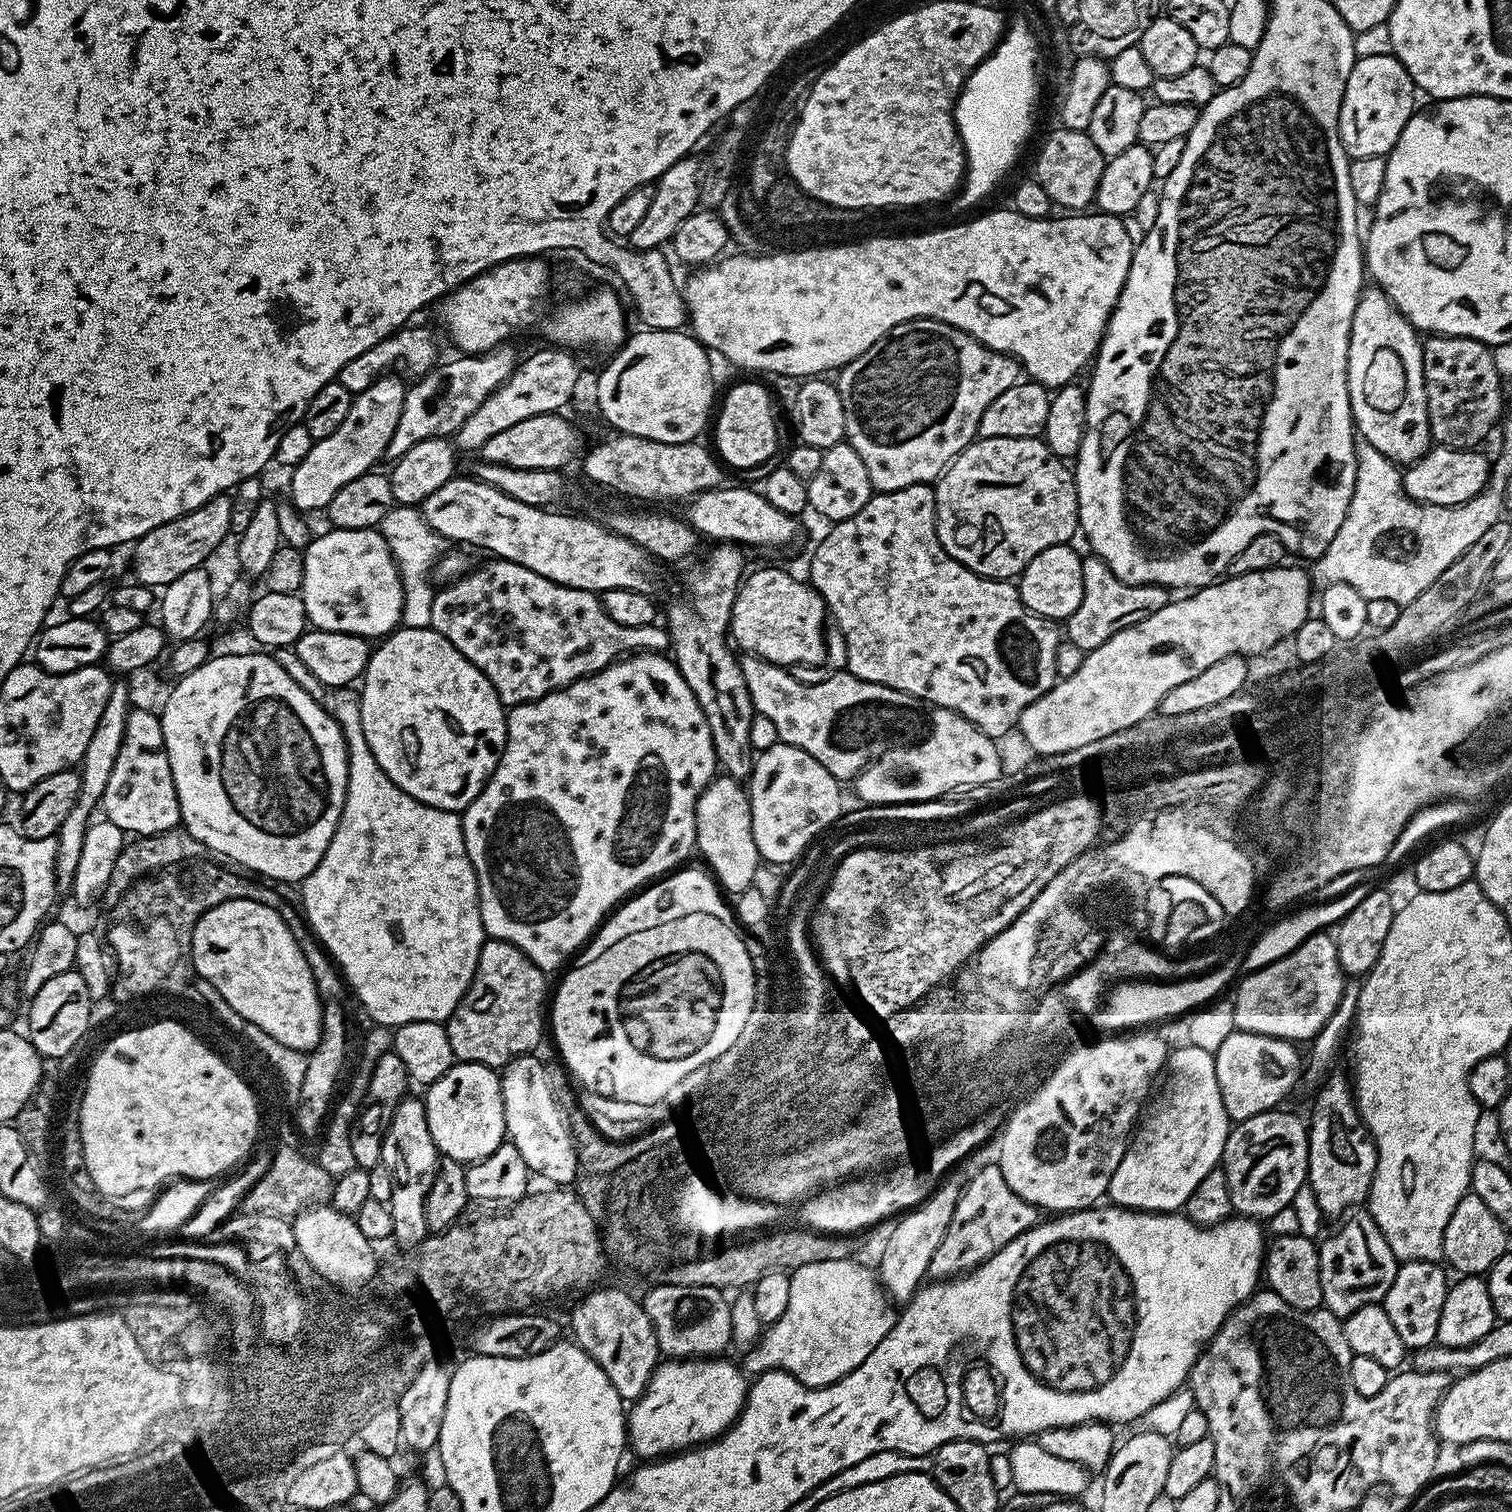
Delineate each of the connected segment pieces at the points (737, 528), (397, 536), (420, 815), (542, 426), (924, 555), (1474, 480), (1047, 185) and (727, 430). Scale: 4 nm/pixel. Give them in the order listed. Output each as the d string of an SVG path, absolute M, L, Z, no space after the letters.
M721 486L709 492L699 492L687 505L686 520L701 537L709 536L712 542L727 542L737 546L749 544L752 548L784 548L796 540L801 521L790 514L782 514L770 506L759 491L748 488Z
M394 506L378 526L396 559L400 571L400 581L404 587L404 614L402 624L405 628L427 628L430 625L430 606L434 595L428 589L427 576L433 575L437 562L446 551L446 541L424 521L423 511L416 506Z
M352 686L338 688L334 692L334 700L335 696L334 715L348 747L348 793L340 821L334 830L334 838L330 838L330 846L326 846L326 854L322 854L318 866L302 881L303 919L306 921L311 935L319 941L324 952L338 965L347 987L349 984L356 991L361 1006L373 1016L372 1020L377 1025L399 1026L410 1022L447 1021L458 1006L458 1002L464 997L466 989L472 984L478 954L486 939L484 923L480 917L480 891L476 885L476 871L466 850L461 813L447 812L441 808L418 802L410 794L406 794L406 790L402 790L396 785L382 770L382 766L378 766L378 762L366 742L366 734L362 730L359 691Z
M551 412L534 418L526 418L526 422L518 422L506 430L494 434L490 442L486 442L478 450L479 455L487 463L514 466L518 470L564 470L572 459L579 457L580 432L564 417L564 414Z
M915 484L914 486L906 486L902 490L894 490L893 492L876 492L868 499L866 506L862 506L862 510L858 510L858 514L854 514L854 518L846 518L845 520L837 520L831 525L832 528L824 537L820 540L820 545L812 552L812 580L810 579L811 587L815 588L816 593L821 596L824 600L824 607L830 613L834 619L835 627L840 629L840 633L844 635L844 641L846 642L846 658L848 659L846 668L847 671L851 672L853 676L862 678L866 682L874 682L877 686L883 686L885 688L893 688L898 690L901 694L908 698L915 698L917 701L925 700L926 703L932 704L936 708L945 708L951 712L956 712L962 718L966 718L970 723L976 728L981 728L983 732L993 738L1001 738L1008 731L1015 729L1020 723L1020 715L1022 710L1026 710L1026 706L1030 706L1030 702L1034 702L1038 698L1042 698L1048 693L1052 687L1058 682L1058 677L1056 674L1056 658L1058 656L1058 646L1062 639L1062 632L1060 632L1053 621L1047 620L1044 616L1039 616L1034 614L1029 610L1028 607L1022 602L1020 597L1019 587L1015 583L1009 582L1007 580L991 580L985 576L980 576L976 572L971 572L966 566L962 566L954 558L950 558L950 554L946 554L946 550L940 545L940 539L936 533L936 489L932 484Z
M1433 446L1422 460L1409 464L1403 469L1404 493L1420 504L1434 506L1458 506L1470 502L1479 492L1484 491L1488 480L1490 460L1480 450L1467 450Z
M1063 126L1057 127L1057 132L1052 132L1044 140L1044 145L1040 148L1040 153L1036 156L1036 172L1034 179L1040 183L1042 190L1052 199L1053 205L1062 207L1064 210L1084 210L1087 204L1091 205L1096 198L1098 182L1102 182L1102 170L1104 169L1106 158L1094 146L1094 142L1089 138L1087 131L1079 132L1070 130Z
M735 384L727 389L729 392L724 396L724 405L721 408L719 405L714 420L715 451L725 465L733 464L736 468L756 468L764 463L767 465L767 460L776 452L776 416L772 413L772 396L760 384Z

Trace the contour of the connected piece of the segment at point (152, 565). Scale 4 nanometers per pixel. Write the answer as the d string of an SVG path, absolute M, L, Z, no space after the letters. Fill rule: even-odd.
M228 494L215 496L213 500L206 501L202 506L198 506L198 510L182 514L178 518L174 518L170 522L166 522L162 526L158 526L154 530L150 530L146 535L135 541L132 552L132 572L135 583L145 584L148 588L159 590L163 584L175 585L179 581L182 574L193 572L194 569L207 565L208 559L212 556L212 551L223 542L229 539L232 527L230 526L230 506L232 505L232 497Z

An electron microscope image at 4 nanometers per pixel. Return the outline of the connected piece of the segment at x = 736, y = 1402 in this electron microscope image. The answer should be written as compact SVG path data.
M665 1359L657 1363L646 1390L626 1412L626 1440L631 1451L633 1448L644 1456L640 1458L651 1462L723 1436L739 1418L750 1387L741 1365L724 1359Z

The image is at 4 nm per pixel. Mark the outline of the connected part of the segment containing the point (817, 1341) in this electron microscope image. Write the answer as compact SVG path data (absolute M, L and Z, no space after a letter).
M856 1258L798 1266L791 1269L788 1281L790 1302L786 1305L786 1314L782 1314L778 1322L767 1325L763 1329L764 1337L745 1354L744 1360L742 1359L745 1373L788 1372L809 1388L824 1388L862 1366L862 1362L870 1358L870 1350L874 1350L874 1346L886 1338L893 1326L894 1308L892 1312L893 1305L881 1287L877 1273L872 1268L859 1264Z

